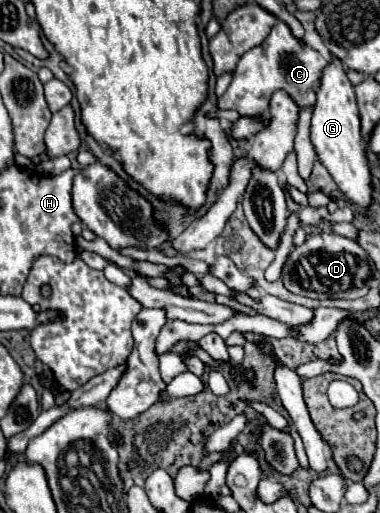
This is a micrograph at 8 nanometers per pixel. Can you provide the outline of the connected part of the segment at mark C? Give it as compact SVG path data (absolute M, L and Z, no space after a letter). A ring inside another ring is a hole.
M278 22L260 46L240 58L226 94L218 98L218 108L236 110L240 114L268 112L270 98L276 90L284 90L298 108L306 108L316 102L316 88L320 86L324 66L328 66L328 60L324 60L320 52L298 40L292 30L288 30L288 24Z

